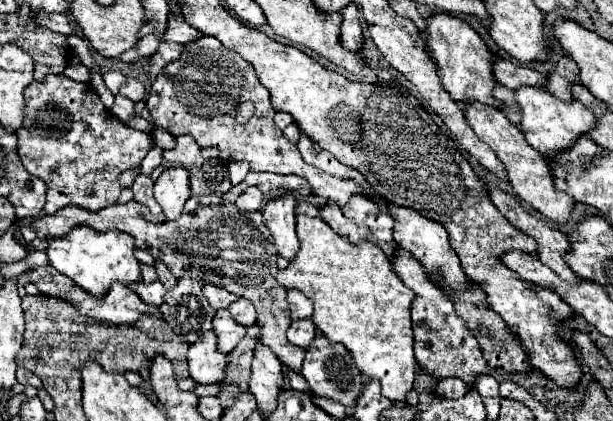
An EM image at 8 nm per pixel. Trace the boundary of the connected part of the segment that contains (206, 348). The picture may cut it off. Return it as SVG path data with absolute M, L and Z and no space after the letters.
M213 330L201 334L187 352L189 374L197 384L219 384L225 378L227 356L217 350L217 336Z

